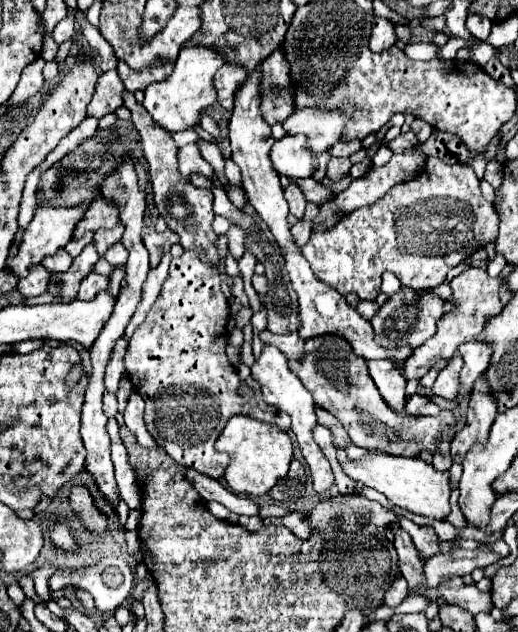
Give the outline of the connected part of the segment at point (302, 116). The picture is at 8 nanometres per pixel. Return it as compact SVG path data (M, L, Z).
M347 103L343 111L321 111L311 107L293 111L293 115L289 115L289 119L283 123L283 129L287 135L305 135L307 149L317 157L339 141L351 109L353 105Z

